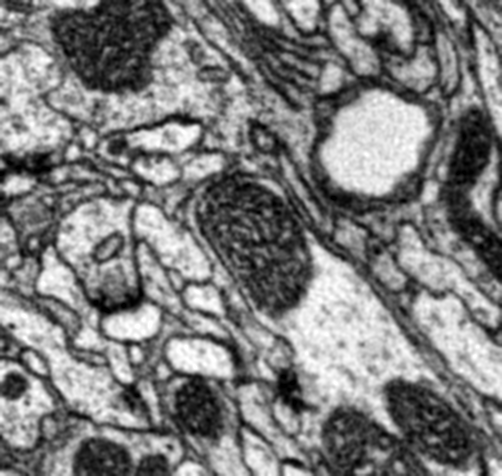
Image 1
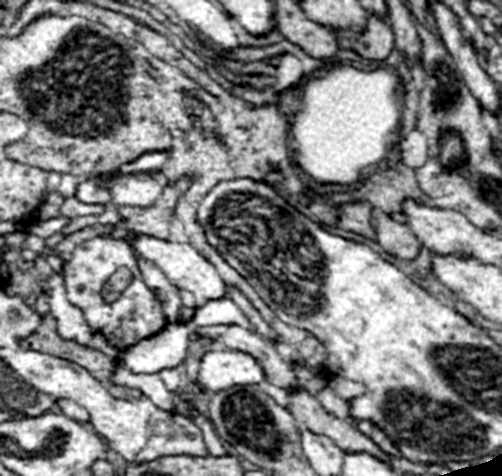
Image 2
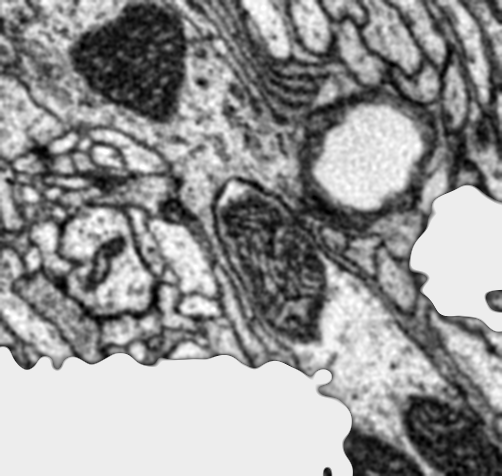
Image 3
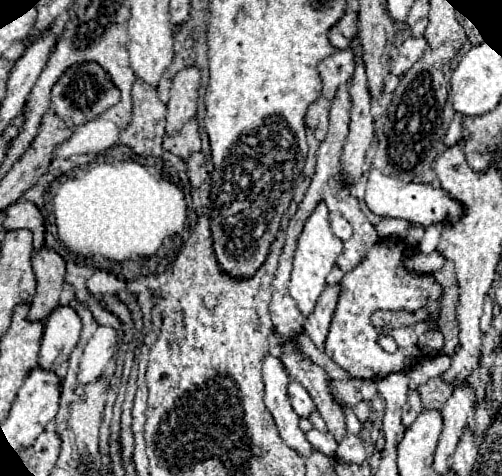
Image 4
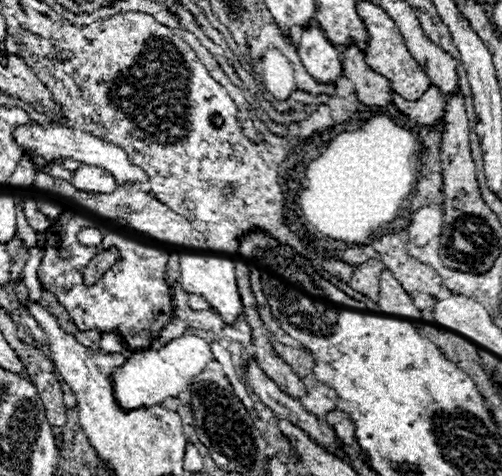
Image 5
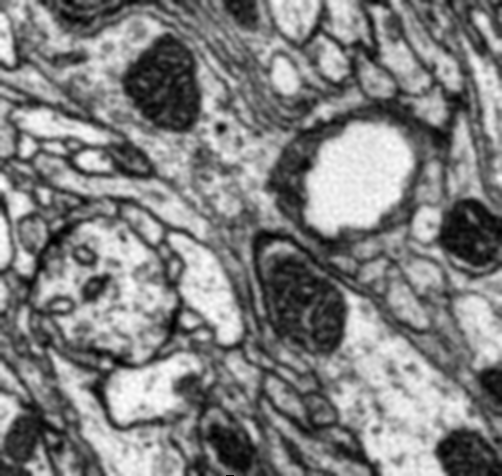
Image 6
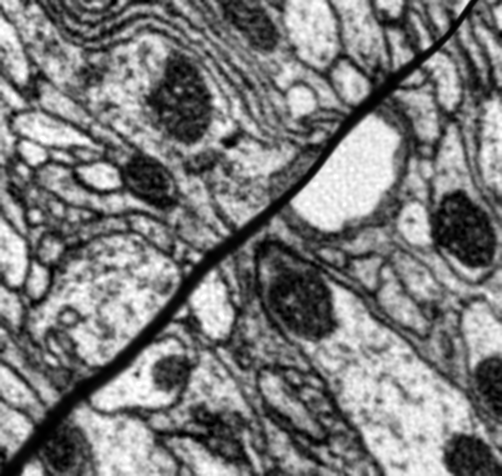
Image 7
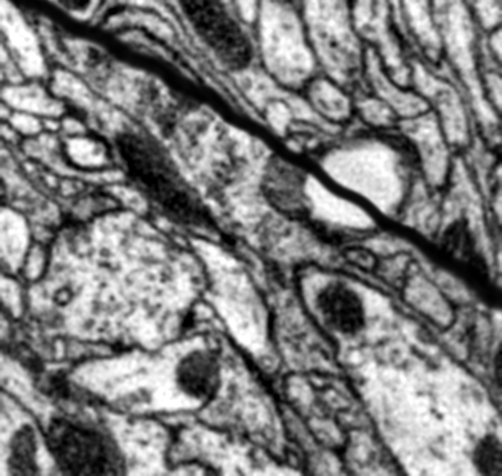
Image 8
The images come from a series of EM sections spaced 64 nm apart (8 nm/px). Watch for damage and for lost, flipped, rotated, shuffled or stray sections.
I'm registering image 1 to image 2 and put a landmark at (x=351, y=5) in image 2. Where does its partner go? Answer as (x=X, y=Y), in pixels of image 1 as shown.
(x=406, y=38)

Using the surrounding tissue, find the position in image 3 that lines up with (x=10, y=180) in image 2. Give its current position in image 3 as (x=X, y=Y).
(x=32, y=121)

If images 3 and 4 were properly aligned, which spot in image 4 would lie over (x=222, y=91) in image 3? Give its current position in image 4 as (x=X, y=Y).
(x=167, y=362)

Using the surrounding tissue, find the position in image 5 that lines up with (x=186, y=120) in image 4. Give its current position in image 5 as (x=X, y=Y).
(x=378, y=287)

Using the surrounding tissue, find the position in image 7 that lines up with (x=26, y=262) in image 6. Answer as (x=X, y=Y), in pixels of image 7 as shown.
(x=38, y=273)

